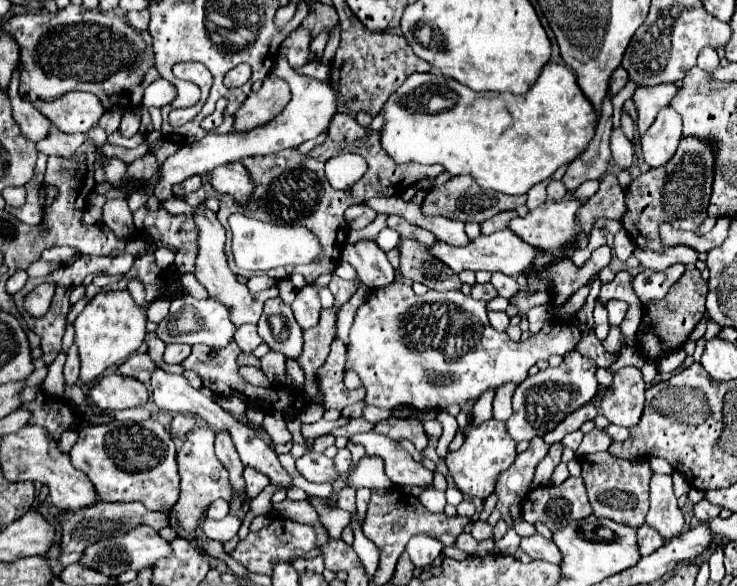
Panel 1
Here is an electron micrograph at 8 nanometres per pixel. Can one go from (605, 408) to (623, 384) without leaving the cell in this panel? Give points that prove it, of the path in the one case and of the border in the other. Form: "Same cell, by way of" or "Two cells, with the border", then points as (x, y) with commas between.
Same cell, by way of (616, 398)

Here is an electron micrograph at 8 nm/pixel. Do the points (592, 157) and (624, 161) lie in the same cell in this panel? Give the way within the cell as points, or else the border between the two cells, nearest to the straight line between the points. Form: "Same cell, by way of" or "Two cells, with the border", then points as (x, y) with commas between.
Two cells, with the border (612, 167), (610, 139), (613, 129)

